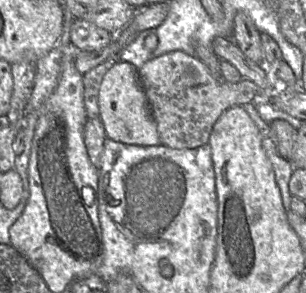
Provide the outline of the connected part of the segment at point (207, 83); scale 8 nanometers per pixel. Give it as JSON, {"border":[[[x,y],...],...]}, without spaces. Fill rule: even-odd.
{"border":[[[183,51],[168,52],[148,60],[138,69],[138,76],[161,143],[176,149],[207,144],[215,122],[226,109],[251,103],[262,90],[247,78],[234,83],[217,79],[201,60]]]}

